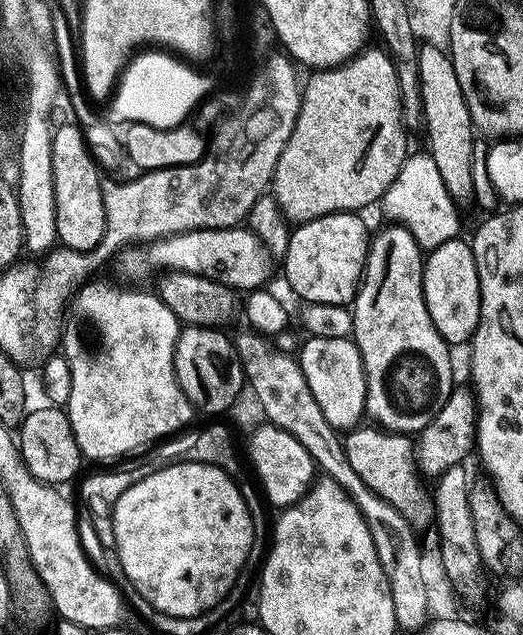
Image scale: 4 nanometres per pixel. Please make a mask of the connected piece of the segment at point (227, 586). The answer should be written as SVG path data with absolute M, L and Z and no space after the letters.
M170 463L165 469L157 469L153 473L149 473L149 477L137 481L137 485L129 485L129 489L125 489L125 493L121 493L121 497L117 497L117 505L113 509L111 520L113 529L110 538L113 540L113 546L121 561L121 569L125 573L125 577L131 582L132 587L137 589L137 593L145 595L149 602L155 604L157 610L161 613L169 613L169 617L178 619L193 617L195 614L206 615L231 592L233 585L240 582L241 575L238 571L246 565L247 558L251 555L251 546L255 543L255 534L257 534L255 520L252 519L243 500L242 486L229 473L225 473L219 467L204 463Z

